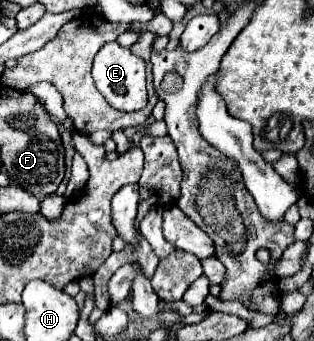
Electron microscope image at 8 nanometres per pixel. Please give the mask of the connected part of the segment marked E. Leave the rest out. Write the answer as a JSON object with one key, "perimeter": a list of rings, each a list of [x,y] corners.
{"perimeter":[[[117,42],[105,44],[93,62],[93,80],[97,90],[105,96],[105,100],[125,112],[141,110],[147,104],[147,88],[145,88],[145,62],[139,56],[133,56],[129,48],[119,46]]]}

